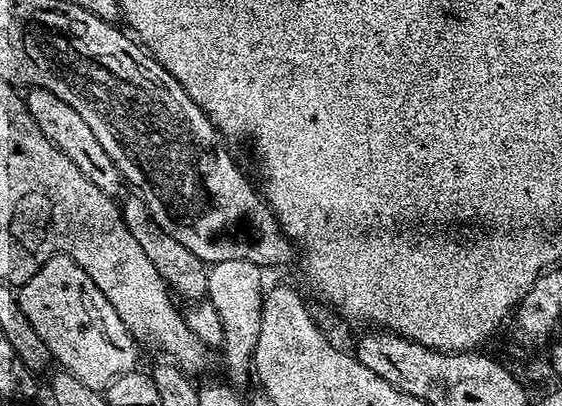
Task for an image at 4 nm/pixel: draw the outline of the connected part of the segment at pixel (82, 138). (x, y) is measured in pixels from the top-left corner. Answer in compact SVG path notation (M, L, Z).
M31 89L25 97L27 110L38 129L51 143L53 143L67 158L77 164L77 169L94 186L108 195L115 195L121 186L121 178L116 170L115 164L109 155L106 155L105 149L101 147L97 140L97 135L90 130L89 125L77 111L65 103L63 99L57 99L51 92L44 89Z

